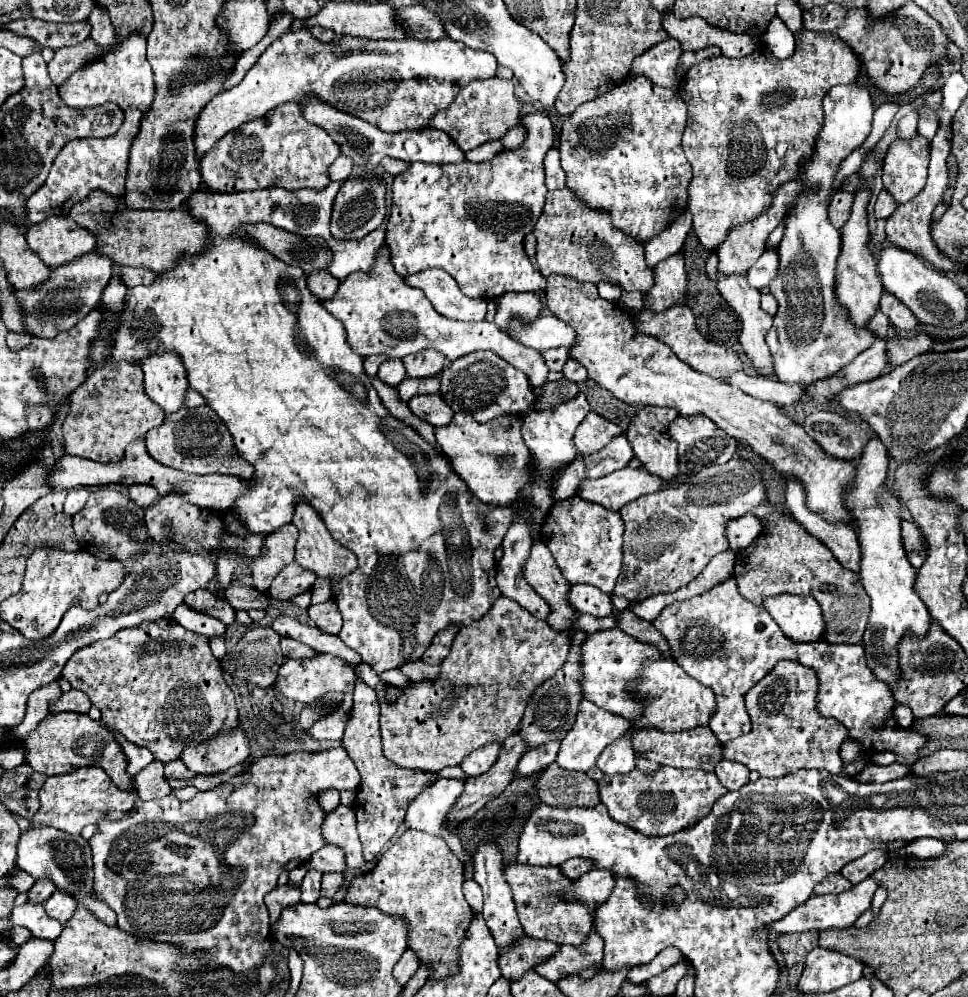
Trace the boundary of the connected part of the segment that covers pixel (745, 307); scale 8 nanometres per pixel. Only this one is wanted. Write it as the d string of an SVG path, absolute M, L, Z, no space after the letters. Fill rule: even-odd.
M711 251L709 257L707 257L707 277L717 281L717 289L721 291L721 295L725 297L725 301L733 307L733 311L741 317L741 323L743 323L743 329L741 329L741 335L739 335L739 341L743 345L743 351L747 357L751 357L753 361L753 367L765 375L765 377L773 377L773 359L771 359L771 353L765 345L765 333L771 329L773 325L773 317L767 315L761 307L759 307L759 299L761 299L761 291L759 289L751 289L751 285L747 285L747 275L733 275L733 277L723 277L719 271L717 271L717 253Z

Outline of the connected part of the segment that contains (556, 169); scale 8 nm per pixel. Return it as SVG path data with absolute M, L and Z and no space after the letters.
M549 149L545 155L545 177L547 177L547 189L563 189L565 187L565 171L559 165L559 149Z

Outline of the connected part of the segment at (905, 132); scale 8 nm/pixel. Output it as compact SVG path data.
M907 113L899 123L897 123L897 137L899 139L909 139L917 135L917 115Z

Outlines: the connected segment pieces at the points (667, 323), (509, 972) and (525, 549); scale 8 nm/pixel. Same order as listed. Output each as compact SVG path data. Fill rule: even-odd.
M687 305L683 307L673 307L673 309L667 309L663 313L651 313L651 311L641 311L637 313L635 317L635 327L641 331L641 333L651 333L655 337L659 337L661 341L665 341L667 345L671 345L673 353L677 353L677 357L681 361L685 361L687 365L691 365L693 369L697 369L699 373L707 373L715 379L721 379L725 381L733 371L743 371L743 359L741 355L737 355L731 347L727 345L719 345L719 343L711 343L707 341L697 325L695 325L695 317L691 313L691 309Z
M525 935L523 941L515 941L511 949L503 949L503 953L499 953L501 975L509 981L515 981L527 969L533 969L537 963L551 957L557 951L557 947L559 945L553 941L539 941Z
M515 517L515 525L505 533L503 537L503 559L499 561L499 573L497 573L497 587L501 589L503 597L509 597L523 605L531 615L539 619L547 619L547 613L551 613L551 607L535 593L535 589L525 581L521 567L529 555L531 549L531 525L527 521L519 521Z

